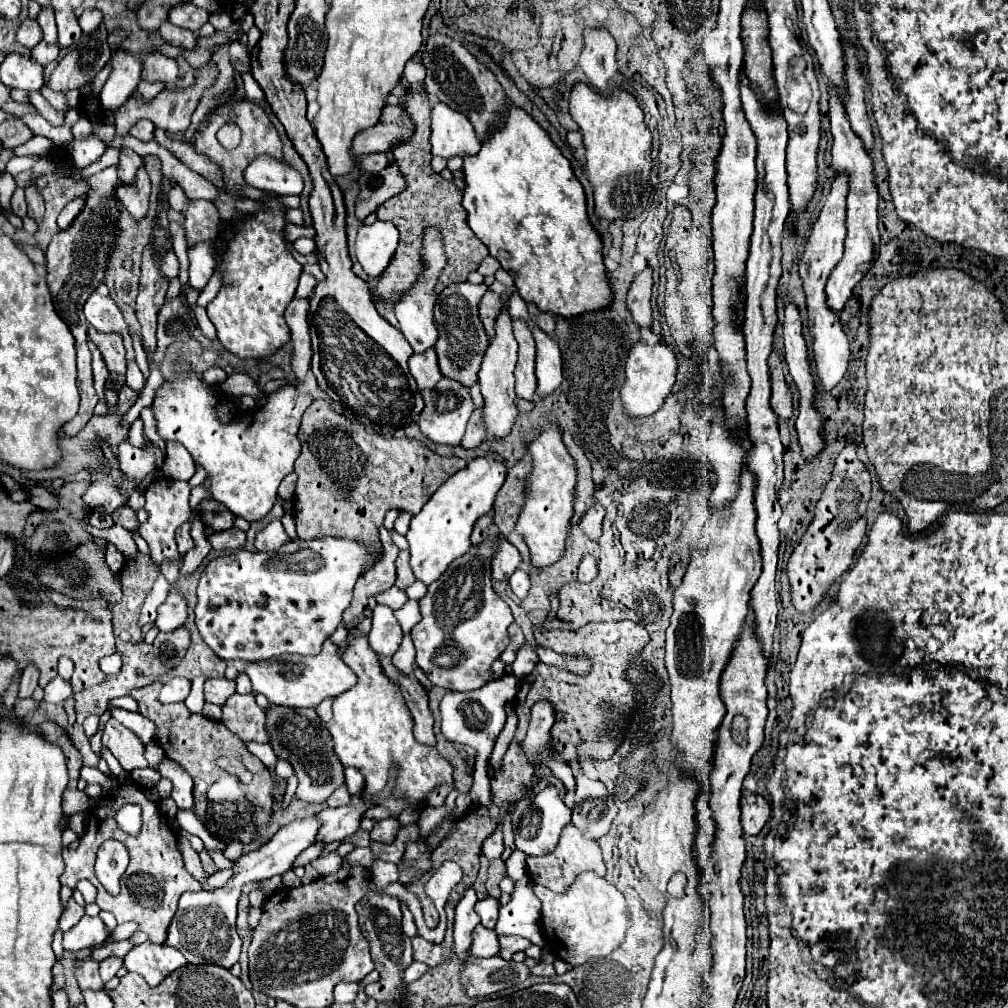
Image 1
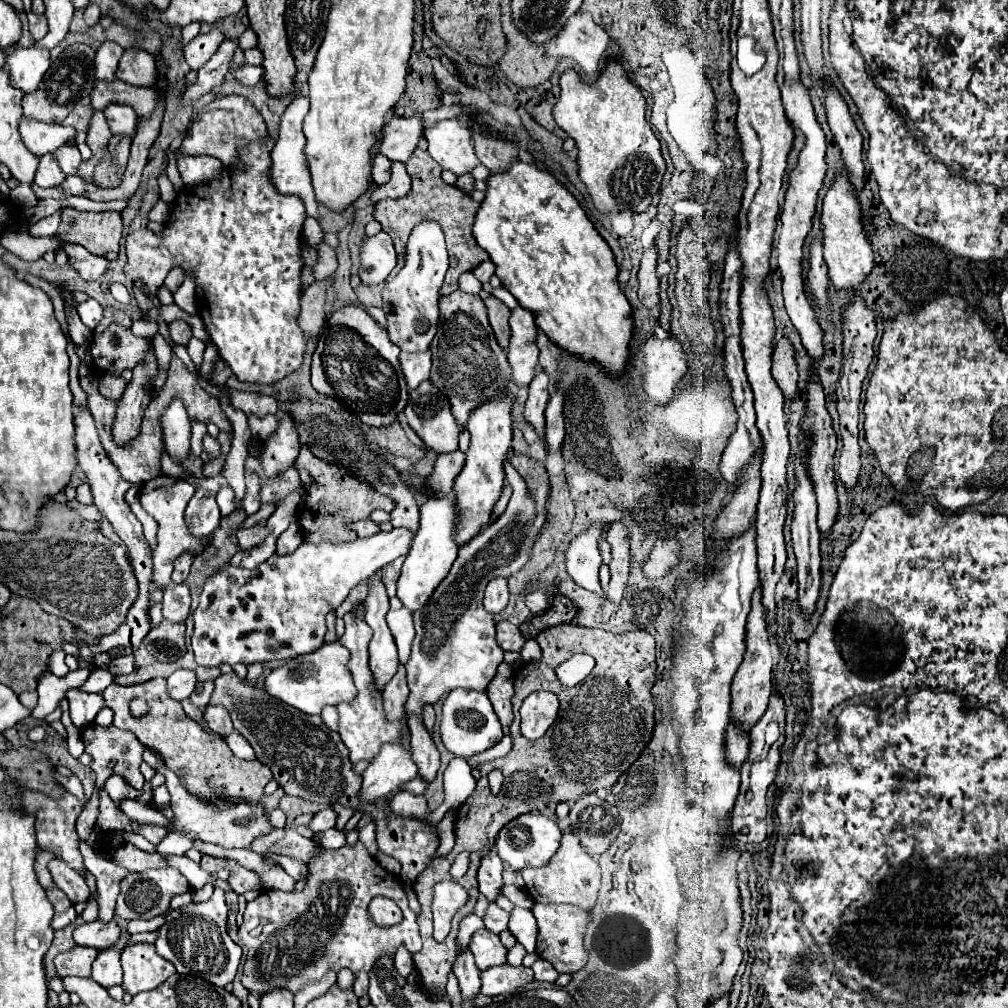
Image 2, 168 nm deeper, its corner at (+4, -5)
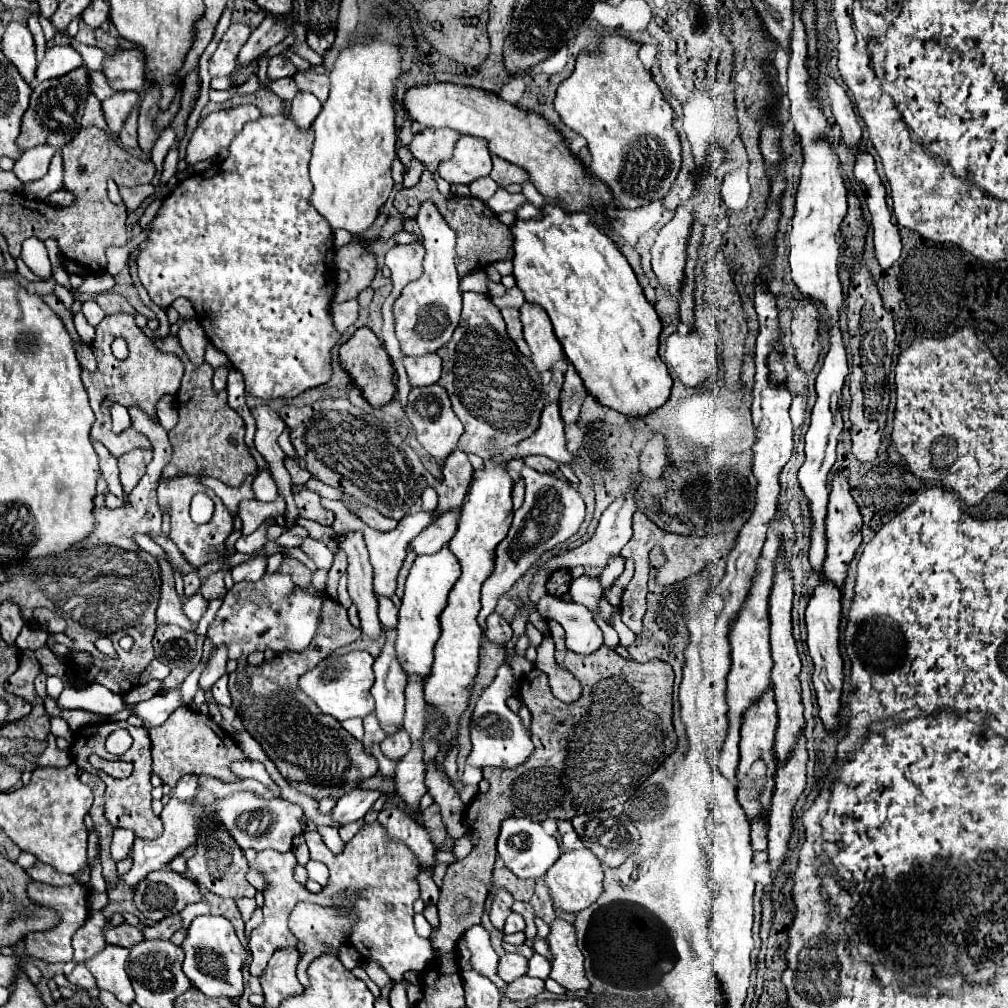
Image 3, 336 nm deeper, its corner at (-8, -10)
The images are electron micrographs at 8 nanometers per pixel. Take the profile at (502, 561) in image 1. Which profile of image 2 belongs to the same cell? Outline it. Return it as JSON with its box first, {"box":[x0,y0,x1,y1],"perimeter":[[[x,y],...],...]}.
{"box":[483,579,509,613],"perimeter":[[[493,579],[487,589],[485,589],[485,599],[483,607],[489,613],[499,613],[507,607],[509,601],[509,589],[507,589],[507,579]]]}

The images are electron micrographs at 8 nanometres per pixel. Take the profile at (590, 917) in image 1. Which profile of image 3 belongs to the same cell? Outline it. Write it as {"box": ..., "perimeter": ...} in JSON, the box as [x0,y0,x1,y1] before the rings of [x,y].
{"box":[547,918,589,990],"perimeter":[[[555,918],[549,924],[549,936],[547,946],[551,952],[551,978],[565,986],[567,990],[579,990],[589,988],[589,980],[585,976],[583,966],[583,954],[577,948],[577,936],[575,926],[569,920]]]}

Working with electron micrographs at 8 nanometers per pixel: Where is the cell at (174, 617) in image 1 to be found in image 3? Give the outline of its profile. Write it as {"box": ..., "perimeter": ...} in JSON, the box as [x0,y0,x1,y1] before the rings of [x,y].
{"box":[183,594,207,624],"perimeter":[[[195,594],[195,596],[187,598],[185,604],[183,604],[183,612],[185,612],[185,616],[187,616],[193,624],[199,622],[199,618],[203,616],[205,610],[207,610],[207,600],[205,600],[201,594]]]}

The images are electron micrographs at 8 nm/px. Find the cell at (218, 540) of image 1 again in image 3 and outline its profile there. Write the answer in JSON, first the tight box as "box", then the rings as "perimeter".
{"box":[275,526,309,548],"perimeter":[[[293,526],[293,528],[287,528],[277,540],[275,544],[281,546],[281,548],[295,548],[295,546],[301,546],[301,540],[307,536],[309,532],[301,526]]]}

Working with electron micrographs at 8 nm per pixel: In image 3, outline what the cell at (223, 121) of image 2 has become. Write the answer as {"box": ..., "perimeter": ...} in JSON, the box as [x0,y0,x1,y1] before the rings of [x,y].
{"box":[187,104,261,174],"perimeter":[[[241,104],[227,110],[211,112],[207,118],[203,118],[189,140],[187,146],[187,168],[193,174],[193,166],[201,160],[217,158],[225,150],[229,150],[231,140],[237,136],[237,132],[243,130],[247,122],[253,122],[261,116],[259,108],[253,104]]]}

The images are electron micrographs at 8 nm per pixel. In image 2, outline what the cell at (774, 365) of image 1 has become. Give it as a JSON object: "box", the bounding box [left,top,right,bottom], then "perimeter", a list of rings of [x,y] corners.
{"box":[773,337,797,397],"perimeter":[[[787,337],[779,339],[773,351],[773,371],[775,381],[783,389],[785,397],[797,395],[797,361],[795,361],[795,349]]]}

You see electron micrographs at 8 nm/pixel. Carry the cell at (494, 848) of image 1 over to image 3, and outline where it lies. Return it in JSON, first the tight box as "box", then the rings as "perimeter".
{"box":[491,886,515,930],"perimeter":[[[499,886],[495,890],[495,900],[493,900],[493,908],[491,908],[491,922],[495,924],[495,928],[503,930],[503,924],[507,920],[507,916],[511,914],[511,906],[513,906],[515,898],[513,894],[505,888],[505,886]]]}

